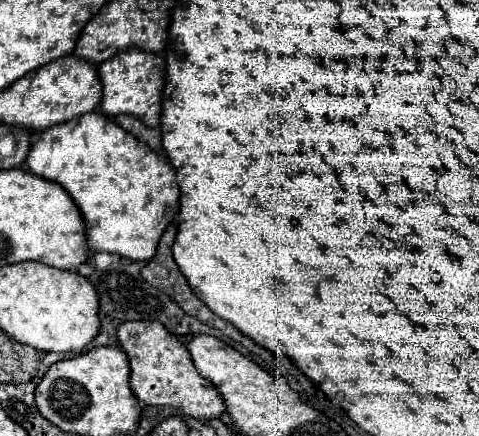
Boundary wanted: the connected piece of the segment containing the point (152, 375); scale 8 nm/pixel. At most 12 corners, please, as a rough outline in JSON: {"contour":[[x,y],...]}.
{"contour":[[123,322],[131,390],[197,420],[225,412],[163,324]]}

